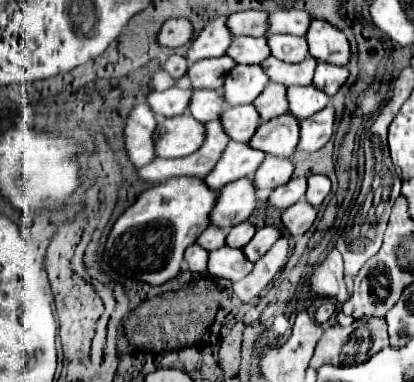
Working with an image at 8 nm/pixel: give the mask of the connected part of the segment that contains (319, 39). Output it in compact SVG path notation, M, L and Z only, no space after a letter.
M314 19L306 41L310 45L310 55L318 61L326 61L332 65L348 65L350 61L350 43L346 35L328 21Z

